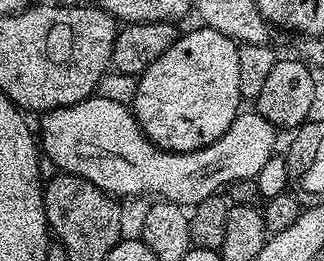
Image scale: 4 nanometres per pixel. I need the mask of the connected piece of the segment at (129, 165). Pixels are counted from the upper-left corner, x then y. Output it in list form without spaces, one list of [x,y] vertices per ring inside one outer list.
[[[100,93],[79,101],[74,107],[60,107],[54,111],[44,112],[40,119],[40,150],[47,157],[51,157],[51,161],[55,161],[58,172],[83,177],[91,181],[91,185],[114,197],[153,195],[149,197],[160,197],[166,203],[195,205],[207,197],[218,194],[230,183],[256,177],[259,169],[263,169],[263,165],[267,165],[267,161],[275,153],[273,147],[275,129],[253,109],[242,110],[235,117],[235,121],[231,121],[227,133],[223,133],[219,141],[207,145],[202,151],[162,151],[160,147],[149,142],[149,138],[142,133],[137,118],[126,104],[111,101]]]

